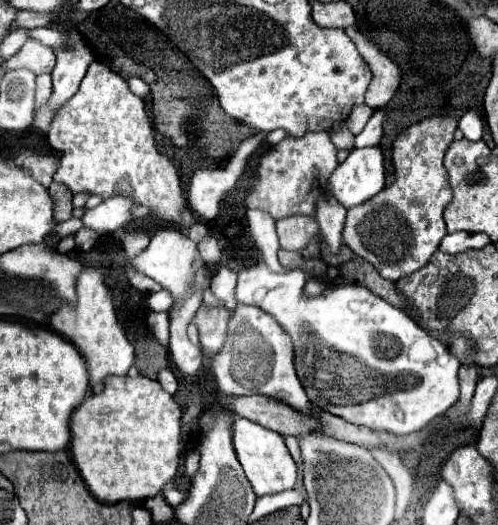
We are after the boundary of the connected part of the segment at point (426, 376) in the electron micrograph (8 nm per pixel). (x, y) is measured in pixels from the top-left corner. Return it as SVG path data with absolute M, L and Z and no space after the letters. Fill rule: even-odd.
M248 209L246 219L250 237L258 249L258 261L256 265L250 265L238 273L234 299L236 303L256 305L272 313L282 329L292 337L296 347L296 371L314 405L328 409L332 415L344 417L348 423L404 437L424 429L430 421L444 415L456 403L460 391L458 371L462 363L442 341L434 339L404 311L392 307L360 285L328 287L322 295L306 299L302 295L302 287L310 275L300 269L284 269L278 263L276 253L280 245L274 229L274 219L258 209Z

